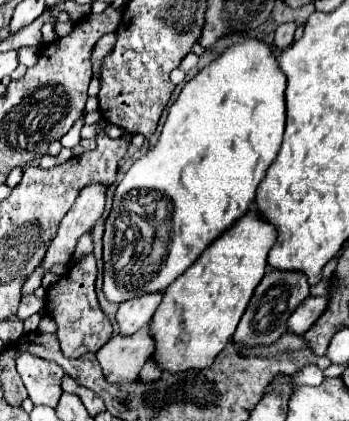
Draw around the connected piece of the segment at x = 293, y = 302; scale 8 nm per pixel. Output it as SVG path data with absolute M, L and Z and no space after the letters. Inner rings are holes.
M269 268L255 288L245 314L241 316L241 322L237 326L237 332L233 334L233 340L245 346L257 346L257 344L271 344L275 342L281 334L287 332L287 318L291 312L309 296L309 284L307 276L303 272L283 272Z

